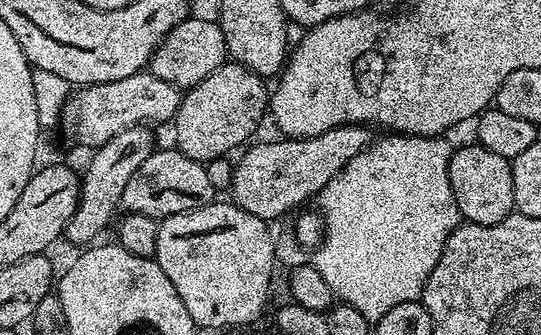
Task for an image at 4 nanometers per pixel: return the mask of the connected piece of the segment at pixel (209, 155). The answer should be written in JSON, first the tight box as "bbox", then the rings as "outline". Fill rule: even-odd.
{"bbox":[174,61,270,165],"outline":[[[225,61],[221,67],[214,69],[214,73],[210,73],[210,77],[187,88],[174,120],[175,150],[207,165],[214,159],[225,158],[230,153],[227,151],[235,147],[243,148],[259,129],[260,122],[266,119],[270,107],[270,87],[264,83],[267,83],[265,76],[246,69],[241,63]]]}

